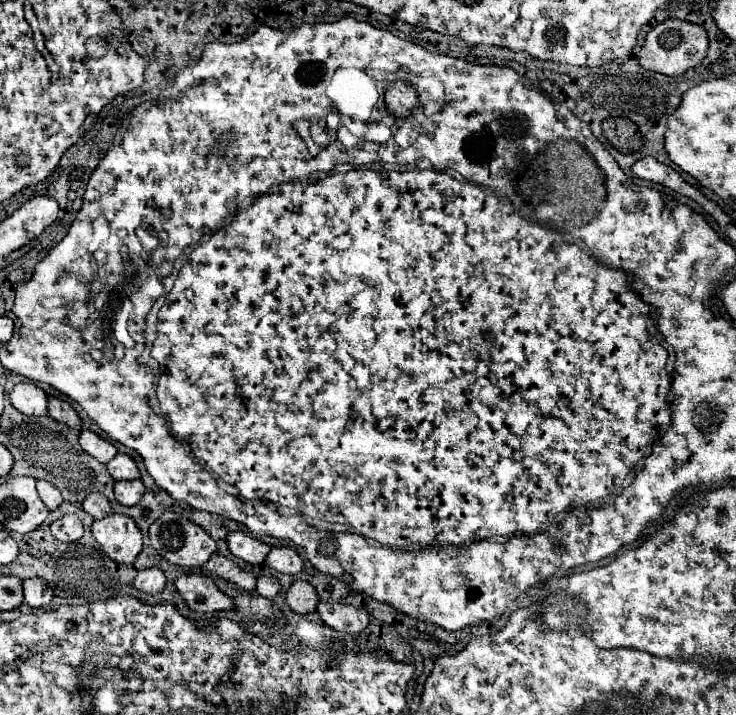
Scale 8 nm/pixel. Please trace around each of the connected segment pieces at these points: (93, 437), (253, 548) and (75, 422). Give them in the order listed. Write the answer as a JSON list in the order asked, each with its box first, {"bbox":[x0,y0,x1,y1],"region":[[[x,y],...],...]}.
[{"bbox":[80,429,118,463],"region":[[[84,429],[80,433],[80,447],[86,453],[90,453],[94,459],[98,459],[100,463],[108,463],[118,453],[118,449],[110,441],[102,439],[100,435],[96,435],[94,431],[88,431],[88,429]]]},{"bbox":[226,533,272,565],"region":[[[230,533],[226,537],[230,551],[240,557],[242,561],[254,563],[254,565],[262,565],[268,551],[272,549],[268,543],[262,543],[260,539],[248,535],[248,533]]]},{"bbox":[48,397,80,429],"region":[[[48,397],[48,415],[54,417],[60,423],[66,423],[68,427],[80,429],[80,417],[78,413],[64,401],[58,397]]]}]

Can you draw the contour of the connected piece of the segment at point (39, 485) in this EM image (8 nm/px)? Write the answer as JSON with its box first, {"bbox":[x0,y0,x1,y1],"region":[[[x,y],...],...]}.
{"bbox":[36,479,62,509],"region":[[[38,479],[38,481],[36,481],[36,489],[38,489],[38,495],[40,495],[40,499],[44,501],[44,505],[46,505],[48,509],[58,509],[58,507],[60,507],[62,495],[60,495],[60,491],[58,491],[50,481]]]}

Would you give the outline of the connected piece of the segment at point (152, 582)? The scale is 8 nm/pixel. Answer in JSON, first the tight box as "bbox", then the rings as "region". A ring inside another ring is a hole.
{"bbox":[134,567,166,595],"region":[[[158,567],[142,569],[142,571],[138,571],[138,575],[134,579],[134,587],[148,595],[160,593],[164,589],[164,585],[166,585],[166,577],[164,577],[164,571]]]}

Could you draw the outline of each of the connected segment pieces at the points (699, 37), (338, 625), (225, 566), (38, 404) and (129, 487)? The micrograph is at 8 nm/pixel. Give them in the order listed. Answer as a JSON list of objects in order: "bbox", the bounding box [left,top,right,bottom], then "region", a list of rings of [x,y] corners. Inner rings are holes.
[{"bbox":[638,19,708,75],"region":[[[668,19],[652,27],[652,31],[646,35],[646,41],[638,53],[638,61],[644,69],[650,69],[662,75],[682,75],[688,69],[696,67],[706,57],[706,51],[708,51],[708,37],[700,25]]]},{"bbox":[316,601,370,633],"region":[[[322,601],[316,611],[328,627],[342,633],[358,633],[366,629],[370,621],[370,613],[364,605],[354,607],[354,605],[338,603],[338,601]]]},{"bbox":[204,553,256,591],"region":[[[214,553],[214,555],[206,561],[204,567],[206,567],[206,571],[216,573],[216,575],[228,579],[228,581],[240,585],[242,589],[252,591],[252,589],[256,587],[256,575],[254,575],[254,573],[248,573],[248,571],[240,569],[234,561],[226,559],[226,557],[220,555],[220,553]]]},{"bbox":[10,383,46,415],"region":[[[18,383],[10,391],[10,403],[24,415],[46,415],[46,393],[34,383]]]},{"bbox":[114,479,146,505],"region":[[[140,479],[134,481],[116,481],[114,485],[114,495],[122,505],[136,505],[140,503],[142,495],[146,493],[146,487]]]}]

